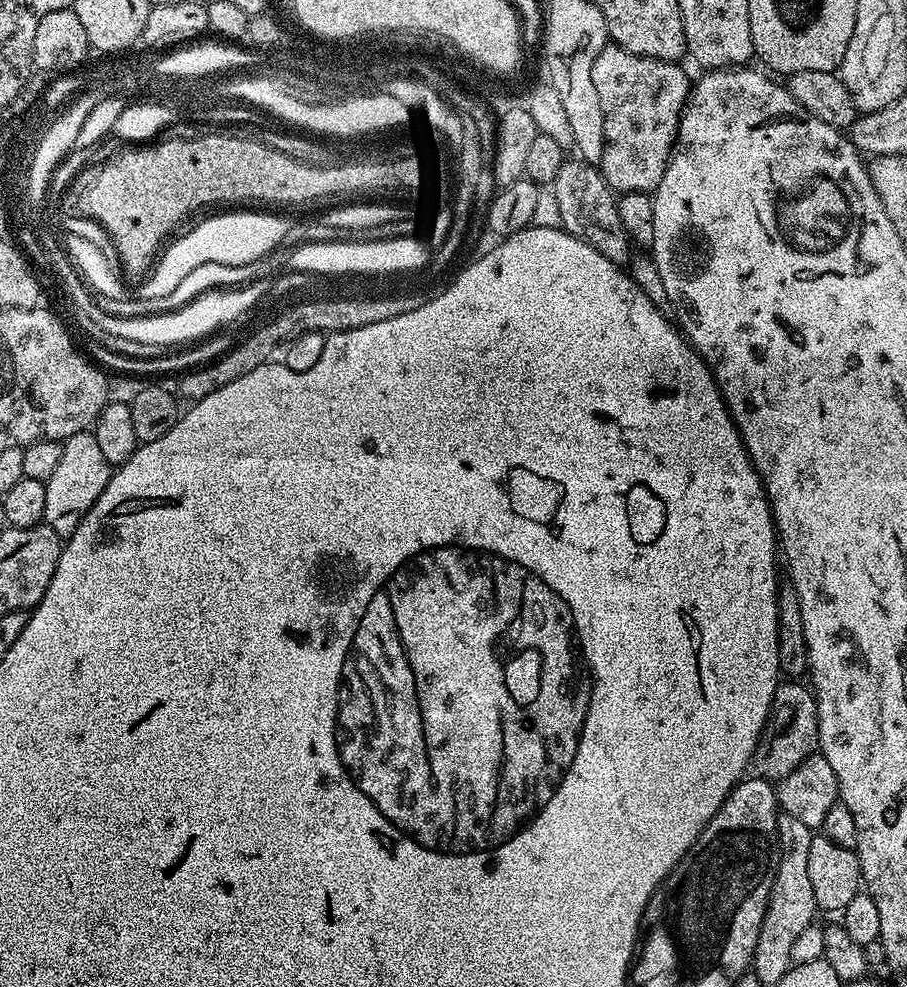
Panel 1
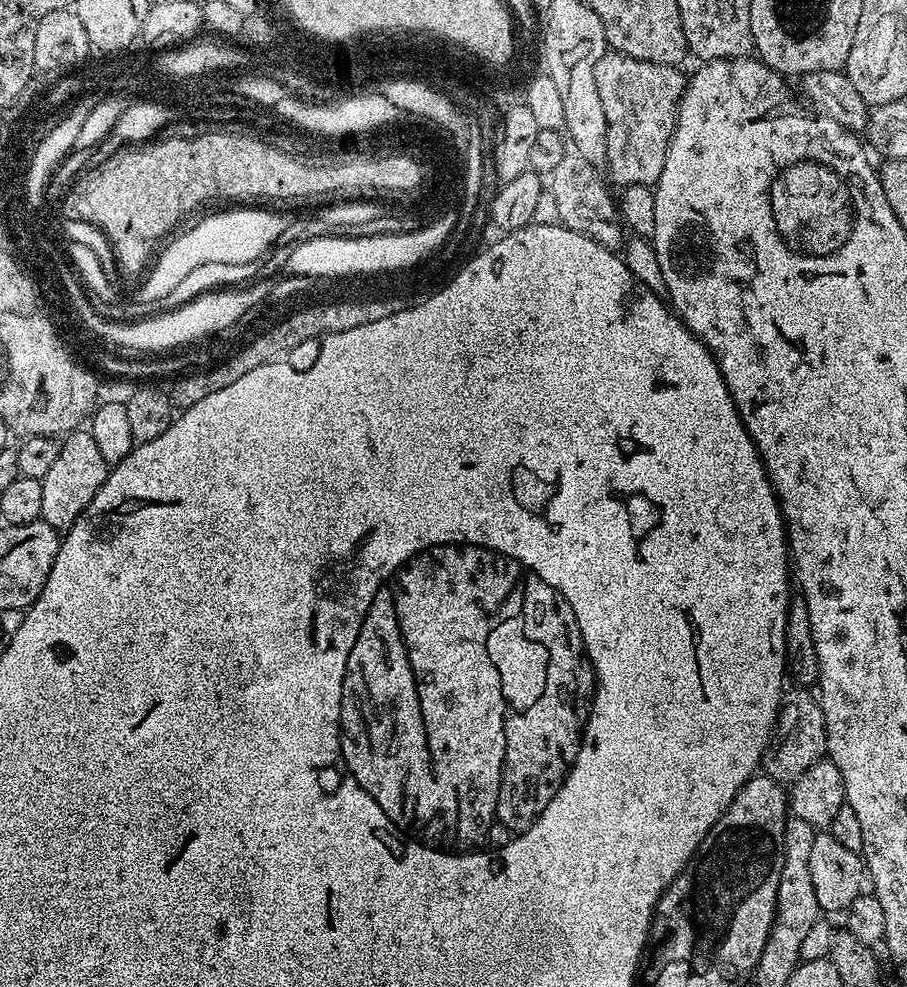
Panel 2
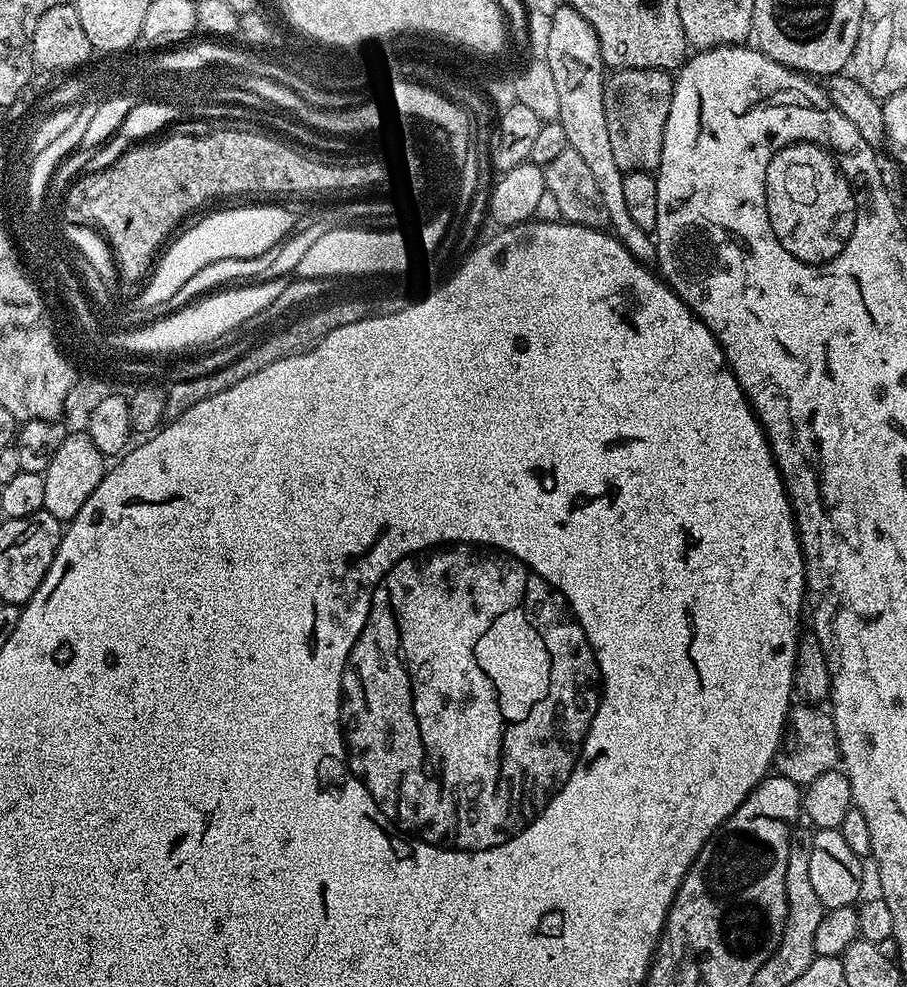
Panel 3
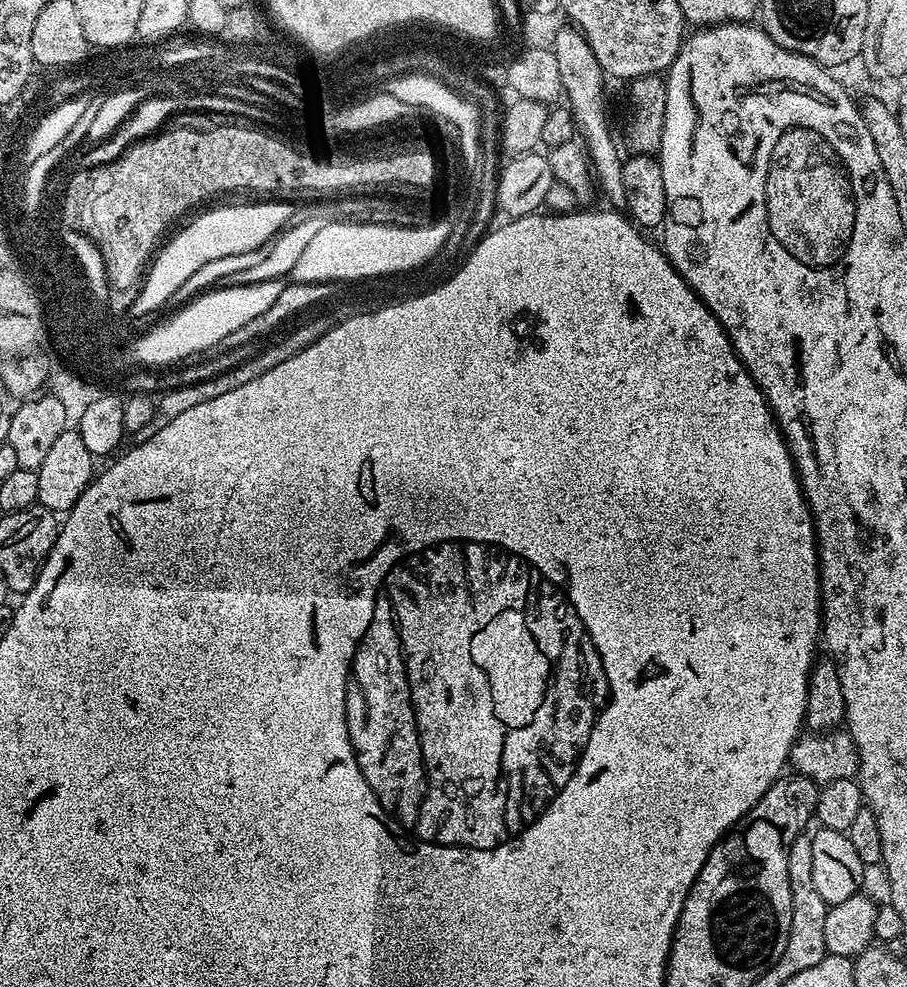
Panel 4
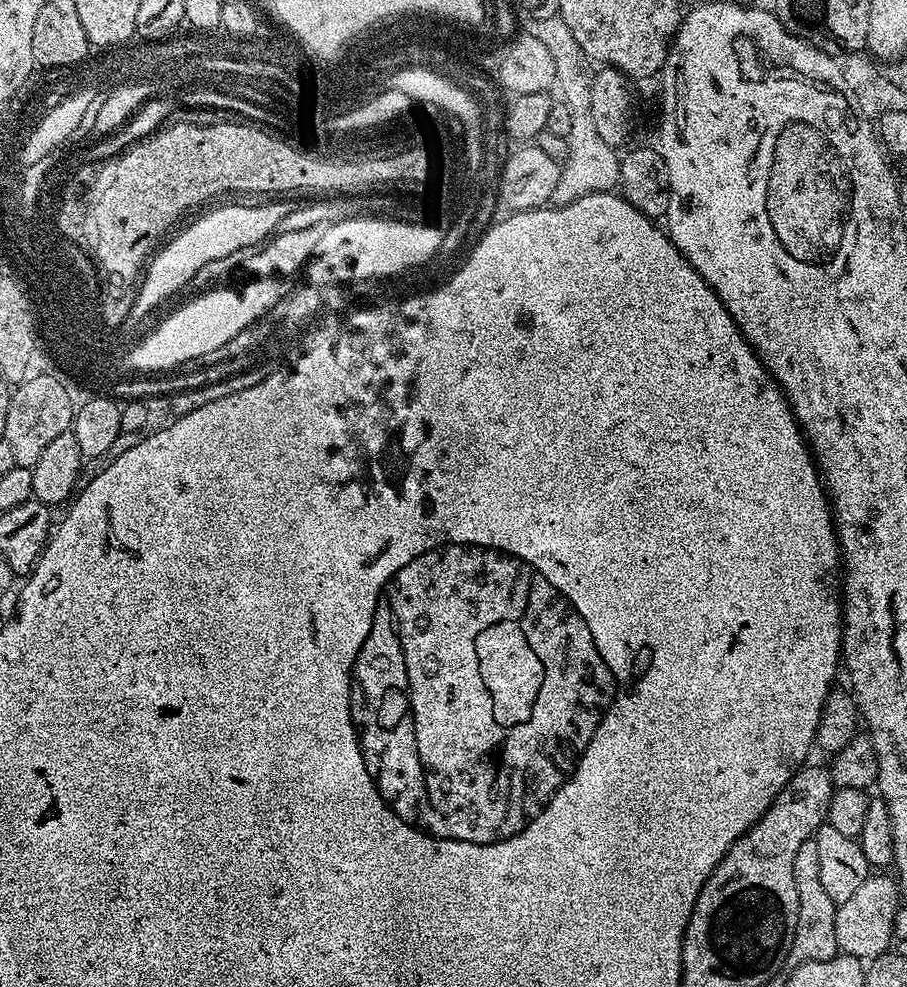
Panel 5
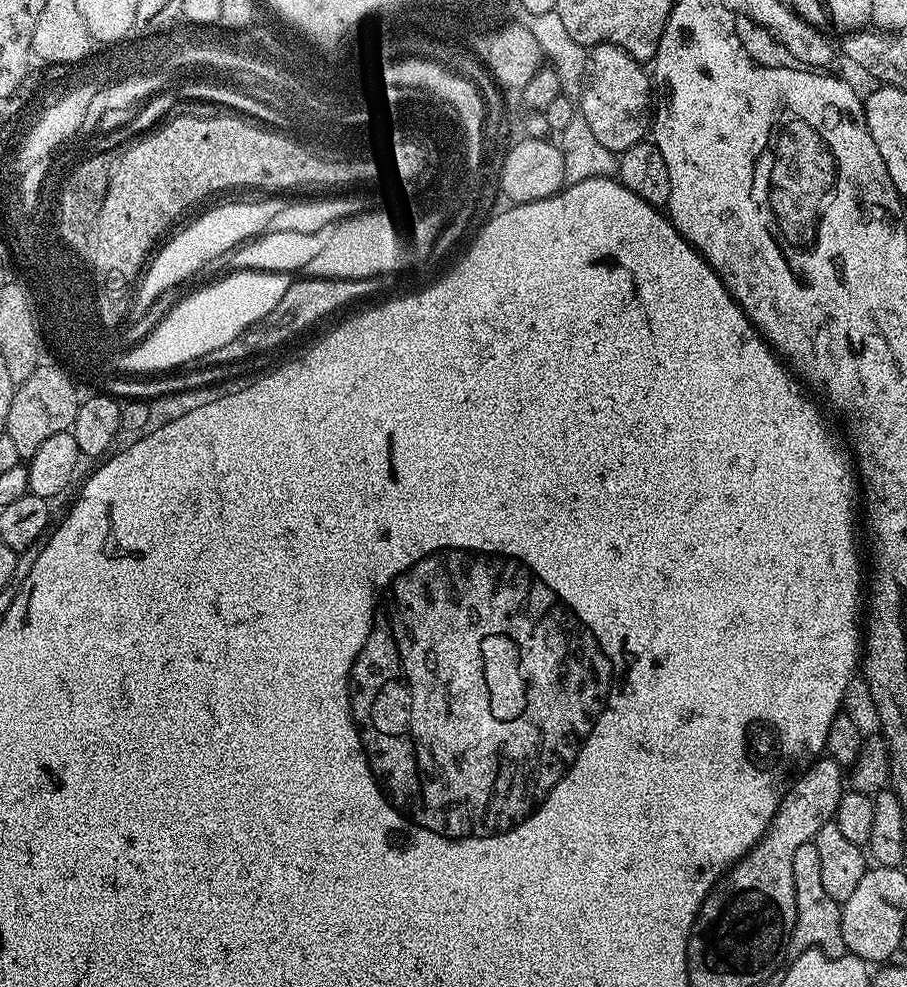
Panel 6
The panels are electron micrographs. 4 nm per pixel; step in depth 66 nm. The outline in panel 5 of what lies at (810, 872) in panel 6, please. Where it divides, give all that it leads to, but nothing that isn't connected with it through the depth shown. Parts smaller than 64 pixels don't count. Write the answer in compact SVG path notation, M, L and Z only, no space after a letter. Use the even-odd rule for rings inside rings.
M814 838L798 846L798 854L794 857L794 886L798 886L798 926L794 926L794 942L790 942L790 950L784 959L784 968L788 970L810 962L833 960L838 954L834 938L834 918L838 905L828 897L822 887L822 878L818 875L818 842Z

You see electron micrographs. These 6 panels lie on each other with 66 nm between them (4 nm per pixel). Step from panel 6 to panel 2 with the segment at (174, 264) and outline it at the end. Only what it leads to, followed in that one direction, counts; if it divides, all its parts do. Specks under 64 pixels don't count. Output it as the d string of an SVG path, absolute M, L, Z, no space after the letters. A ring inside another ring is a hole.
M240 212L240 216L216 216L216 220L208 220L208 224L200 224L196 232L188 232L184 240L176 240L172 248L168 248L168 256L160 260L160 268L156 268L156 276L146 285L147 300L153 300L159 305L198 266L203 266L204 260L256 260L256 252L269 251L272 244L279 241L279 221L270 216L260 216L260 212Z

